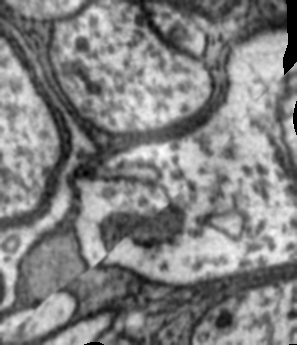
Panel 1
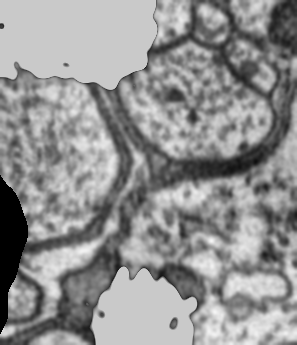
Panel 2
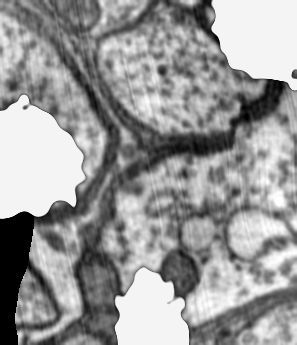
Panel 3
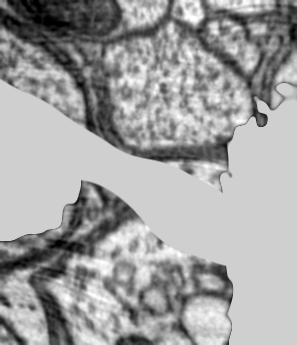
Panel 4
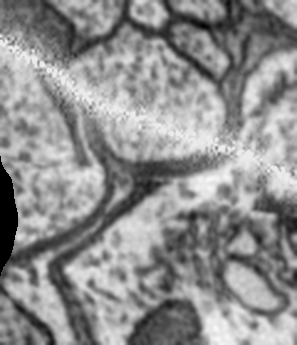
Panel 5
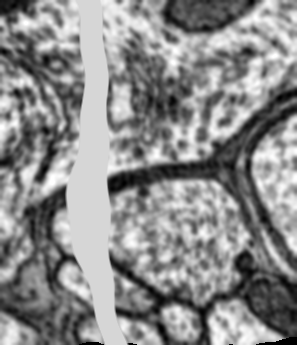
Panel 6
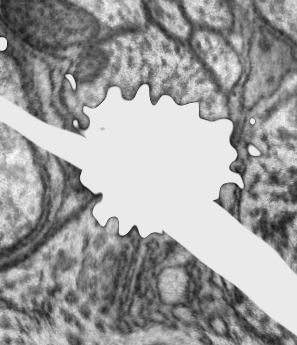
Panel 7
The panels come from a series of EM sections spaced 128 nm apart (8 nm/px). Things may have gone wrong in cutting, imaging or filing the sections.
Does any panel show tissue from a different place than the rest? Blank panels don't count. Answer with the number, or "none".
none

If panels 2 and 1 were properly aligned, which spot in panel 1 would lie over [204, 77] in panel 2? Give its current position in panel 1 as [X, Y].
[123, 37]

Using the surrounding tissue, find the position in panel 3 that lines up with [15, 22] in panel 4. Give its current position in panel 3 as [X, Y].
[21, 15]

